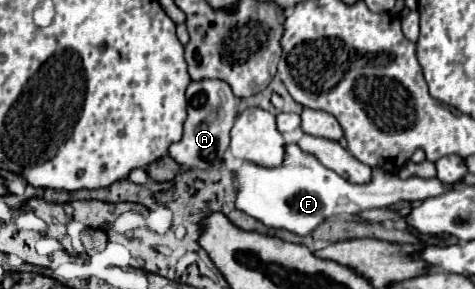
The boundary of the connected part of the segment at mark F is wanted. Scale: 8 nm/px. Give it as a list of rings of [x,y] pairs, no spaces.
[[[286,145],[286,159],[282,167],[266,169],[252,163],[244,163],[236,171],[238,181],[238,197],[236,207],[250,217],[262,221],[266,227],[288,229],[298,235],[312,233],[322,221],[330,217],[350,217],[358,211],[388,207],[398,201],[424,201],[430,197],[438,197],[446,191],[456,189],[456,185],[442,183],[440,179],[418,179],[410,177],[402,181],[398,175],[382,171],[380,167],[372,169],[370,183],[354,185],[342,179],[338,173],[326,169],[314,155],[300,151],[298,145]]]

